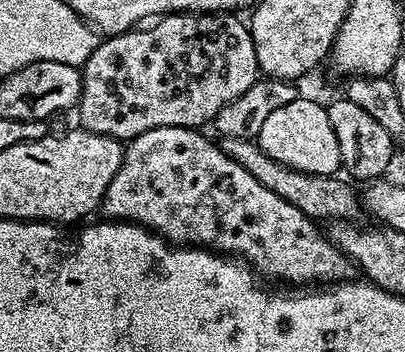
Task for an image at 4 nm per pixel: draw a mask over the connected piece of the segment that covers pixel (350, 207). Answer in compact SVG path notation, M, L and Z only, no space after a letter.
M224 136L221 137L220 146L224 150L224 154L228 154L228 158L240 162L240 166L244 166L244 170L248 170L248 174L252 174L252 178L256 178L256 182L268 186L268 190L272 190L272 194L280 194L280 198L284 198L284 202L292 202L292 206L296 206L296 210L300 210L315 222L354 220L357 212L360 212L360 196L356 188L354 192L353 186L355 187L355 185L353 183L345 184L344 181L338 180L337 175L317 176L300 170L292 170L288 166L276 162L276 158L270 158L268 154L264 154L257 139L245 140L244 138Z

